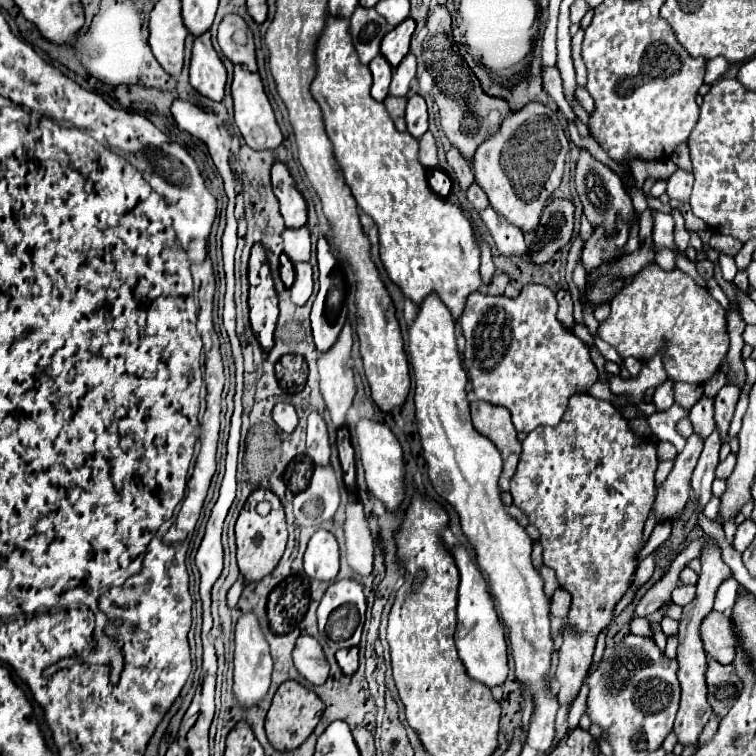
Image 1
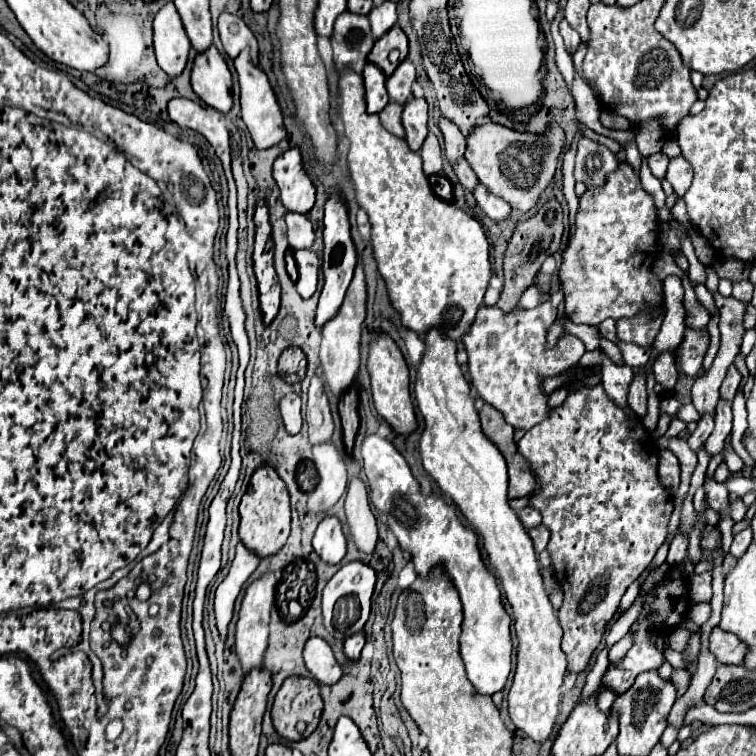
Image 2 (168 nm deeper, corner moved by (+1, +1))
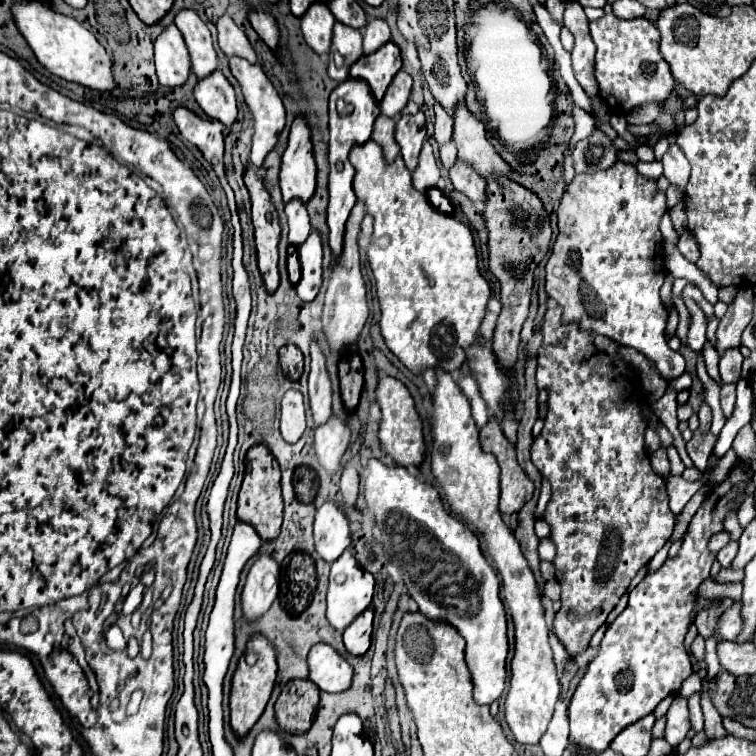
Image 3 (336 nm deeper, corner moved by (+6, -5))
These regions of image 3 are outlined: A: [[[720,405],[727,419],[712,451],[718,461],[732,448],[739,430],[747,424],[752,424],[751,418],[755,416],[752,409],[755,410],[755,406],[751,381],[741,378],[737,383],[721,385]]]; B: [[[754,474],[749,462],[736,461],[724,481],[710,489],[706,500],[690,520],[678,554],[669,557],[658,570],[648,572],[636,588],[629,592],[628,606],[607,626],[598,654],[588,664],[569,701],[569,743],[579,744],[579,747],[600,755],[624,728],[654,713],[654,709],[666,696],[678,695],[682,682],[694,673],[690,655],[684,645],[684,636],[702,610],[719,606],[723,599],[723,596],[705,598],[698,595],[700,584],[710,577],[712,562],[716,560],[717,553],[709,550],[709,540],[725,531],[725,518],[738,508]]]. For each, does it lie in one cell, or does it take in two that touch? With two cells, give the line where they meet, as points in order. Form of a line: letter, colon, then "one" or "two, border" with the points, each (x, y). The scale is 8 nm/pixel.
A: two, border (737, 383), (734, 407), (727, 419)
B: one

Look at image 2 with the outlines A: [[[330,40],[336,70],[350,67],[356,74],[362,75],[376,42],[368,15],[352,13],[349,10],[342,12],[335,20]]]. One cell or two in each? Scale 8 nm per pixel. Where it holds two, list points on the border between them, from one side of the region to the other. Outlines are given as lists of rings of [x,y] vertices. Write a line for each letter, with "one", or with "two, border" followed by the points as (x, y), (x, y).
A: one

